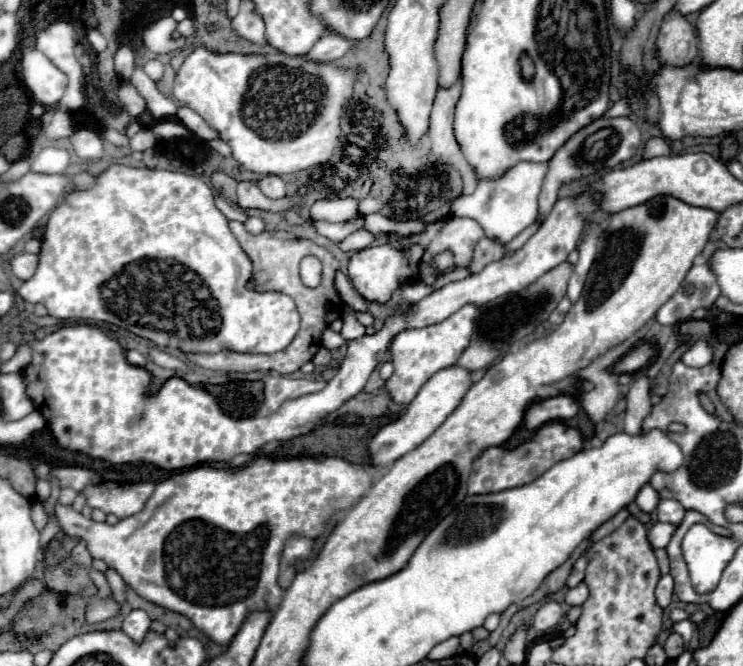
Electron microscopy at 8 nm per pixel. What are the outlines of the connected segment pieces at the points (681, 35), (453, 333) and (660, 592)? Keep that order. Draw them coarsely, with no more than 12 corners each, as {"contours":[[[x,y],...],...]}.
{"contours":[[[668,12],[658,34],[662,66],[698,58],[694,28]],[[478,306],[404,330],[386,390],[408,404],[468,348]],[[660,578],[656,586],[656,602],[668,608],[674,596],[674,578]]]}

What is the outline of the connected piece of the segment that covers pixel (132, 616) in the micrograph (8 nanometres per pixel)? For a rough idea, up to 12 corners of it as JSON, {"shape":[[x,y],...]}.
{"shape":[[132,610],[124,618],[122,632],[142,644],[150,618],[144,610]]}

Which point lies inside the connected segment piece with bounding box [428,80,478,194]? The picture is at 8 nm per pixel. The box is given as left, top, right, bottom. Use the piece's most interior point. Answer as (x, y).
(445, 148)

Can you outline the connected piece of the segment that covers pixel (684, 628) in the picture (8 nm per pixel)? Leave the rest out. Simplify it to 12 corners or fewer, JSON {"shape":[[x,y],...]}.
{"shape":[[690,620],[674,622],[672,632],[684,636],[686,646],[692,636]]}

